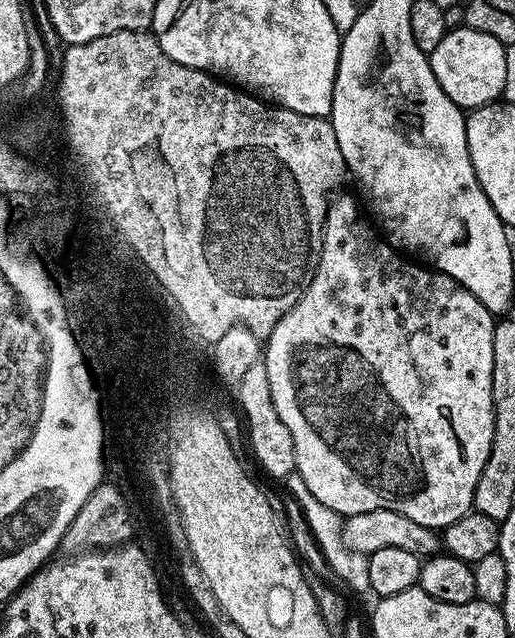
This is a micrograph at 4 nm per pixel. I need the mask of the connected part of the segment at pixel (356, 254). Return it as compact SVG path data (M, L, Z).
M334 197L329 203L321 259L307 292L281 317L279 324L275 324L264 343L263 361L267 368L267 380L271 383L271 400L279 412L279 418L287 424L295 444L296 477L307 484L311 496L315 496L319 504L342 516L387 508L391 512L399 512L399 516L407 516L407 520L415 520L415 524L441 532L473 510L475 484L479 484L483 464L487 464L487 456L491 452L495 318L472 292L460 286L454 278L448 278L428 265L418 264L390 246L375 229L374 223L361 215L356 200L341 197Z

